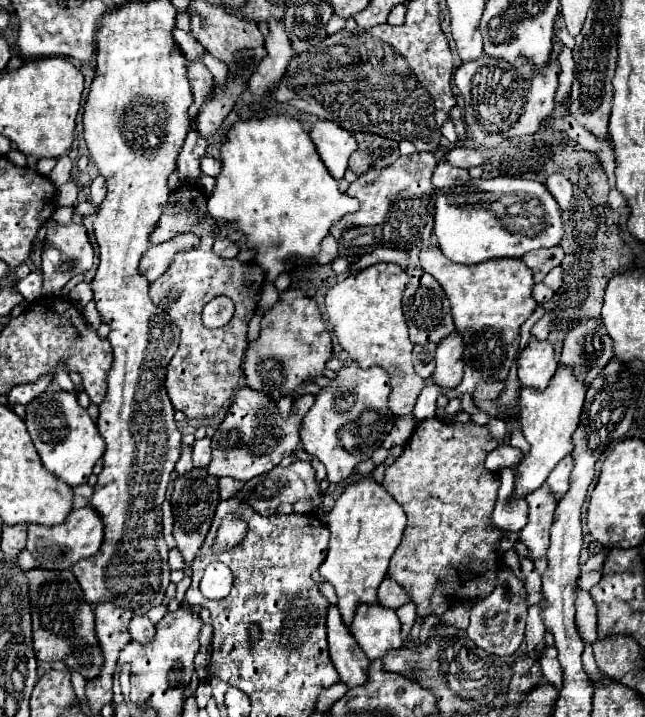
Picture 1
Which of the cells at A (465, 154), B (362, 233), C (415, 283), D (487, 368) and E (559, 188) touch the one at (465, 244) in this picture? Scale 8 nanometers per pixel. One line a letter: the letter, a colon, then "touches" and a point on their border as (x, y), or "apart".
A: touches (457, 166)
B: touches (435, 199)
C: apart
D: touches (473, 263)
E: touches (553, 196)

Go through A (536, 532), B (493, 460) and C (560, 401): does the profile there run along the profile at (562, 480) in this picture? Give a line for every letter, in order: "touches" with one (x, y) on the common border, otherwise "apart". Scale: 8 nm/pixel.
A: touches (551, 491)
B: apart
C: touches (555, 466)

